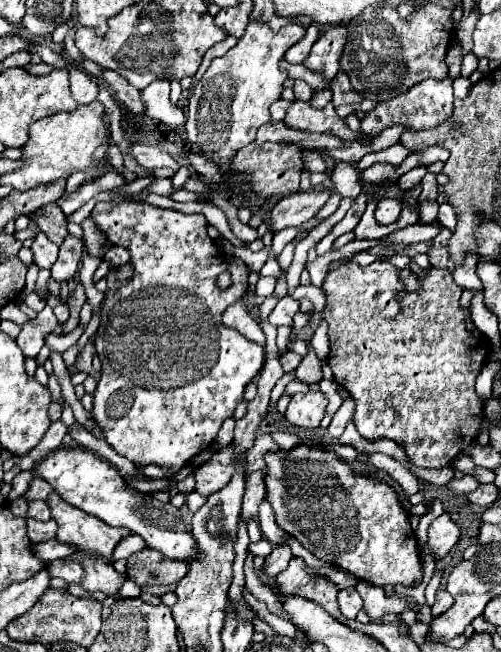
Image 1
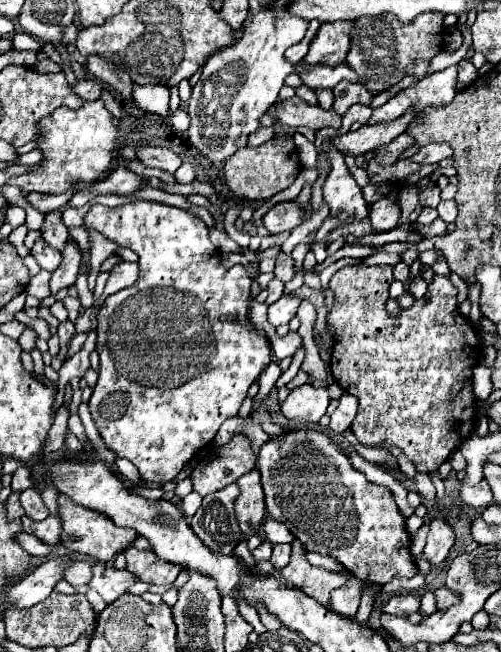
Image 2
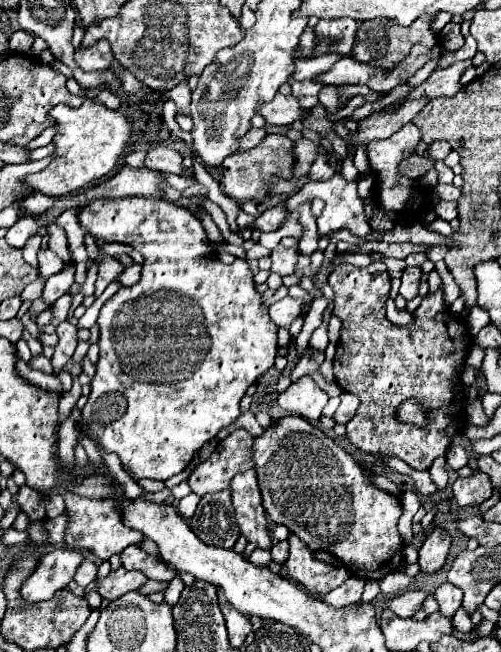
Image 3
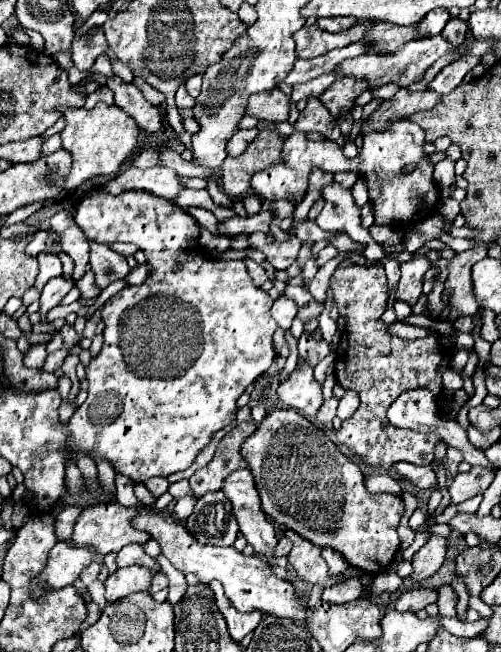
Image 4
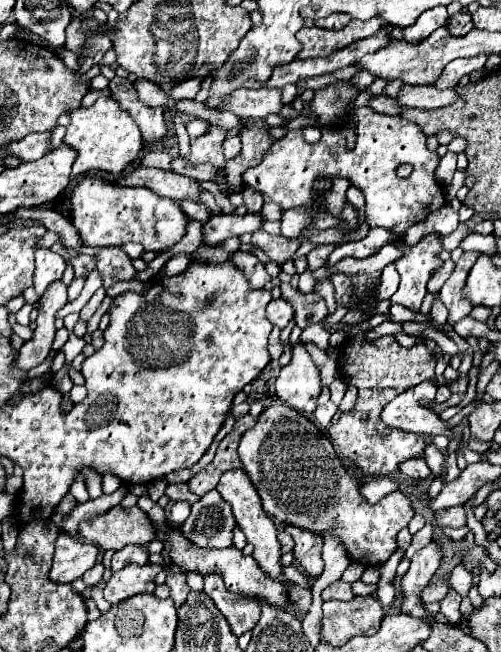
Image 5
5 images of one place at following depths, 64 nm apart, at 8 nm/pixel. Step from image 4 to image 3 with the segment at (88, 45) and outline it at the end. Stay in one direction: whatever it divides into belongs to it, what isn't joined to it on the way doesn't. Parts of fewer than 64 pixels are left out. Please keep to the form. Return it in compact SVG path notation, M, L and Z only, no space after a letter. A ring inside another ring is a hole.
M98 40L96 44L92 44L88 48L78 46L76 52L74 52L74 60L76 60L76 64L84 72L90 72L90 70L108 70L110 62L112 62L110 44L104 42L104 40Z

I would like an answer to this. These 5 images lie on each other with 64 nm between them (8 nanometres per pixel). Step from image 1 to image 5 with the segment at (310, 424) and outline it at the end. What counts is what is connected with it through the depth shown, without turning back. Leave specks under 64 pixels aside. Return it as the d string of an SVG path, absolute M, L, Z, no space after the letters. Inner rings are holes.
M294 344L292 360L280 368L276 378L276 394L292 408L314 412L320 394L318 368L302 344Z

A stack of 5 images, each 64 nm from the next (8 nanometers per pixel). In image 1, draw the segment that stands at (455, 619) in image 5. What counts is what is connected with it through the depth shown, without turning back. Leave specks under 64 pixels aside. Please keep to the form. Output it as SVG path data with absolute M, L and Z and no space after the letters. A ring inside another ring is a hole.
M438 590L436 594L436 604L432 606L432 616L438 616L442 612L446 612L452 606L454 598L448 594L448 590Z

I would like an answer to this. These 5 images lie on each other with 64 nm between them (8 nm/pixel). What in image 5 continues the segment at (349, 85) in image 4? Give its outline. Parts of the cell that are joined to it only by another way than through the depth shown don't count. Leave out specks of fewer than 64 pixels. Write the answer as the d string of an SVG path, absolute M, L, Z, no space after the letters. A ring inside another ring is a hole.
M363 70L355 74L350 79L350 82L352 82L352 84L356 84L356 88L361 92L365 88L368 88L373 83L373 80L375 80L375 77L368 71Z

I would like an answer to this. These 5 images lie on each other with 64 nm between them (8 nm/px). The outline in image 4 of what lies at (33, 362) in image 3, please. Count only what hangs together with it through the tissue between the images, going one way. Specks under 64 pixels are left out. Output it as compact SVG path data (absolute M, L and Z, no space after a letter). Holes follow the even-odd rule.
M48 342L30 344L28 352L24 354L24 366L26 366L26 368L34 368L34 370L42 368L42 364L44 364L44 360L46 360L46 356L48 356L46 344L48 344Z

